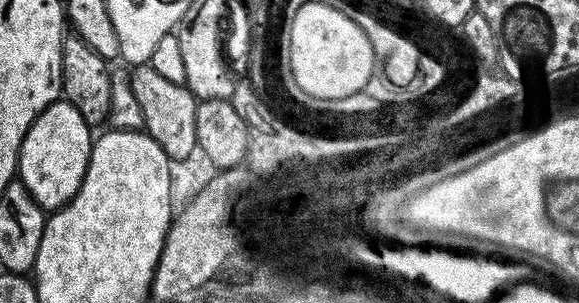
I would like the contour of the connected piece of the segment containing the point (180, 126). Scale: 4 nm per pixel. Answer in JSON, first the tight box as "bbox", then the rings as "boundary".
{"bbox":[130,63,198,160],"boundary":[[[150,63],[137,66],[130,73],[130,82],[132,92],[140,102],[140,111],[144,111],[145,132],[149,133],[156,143],[160,143],[160,147],[170,156],[170,160],[184,160],[192,155],[193,149],[198,147],[196,139],[198,98],[185,84],[164,79]]]}

